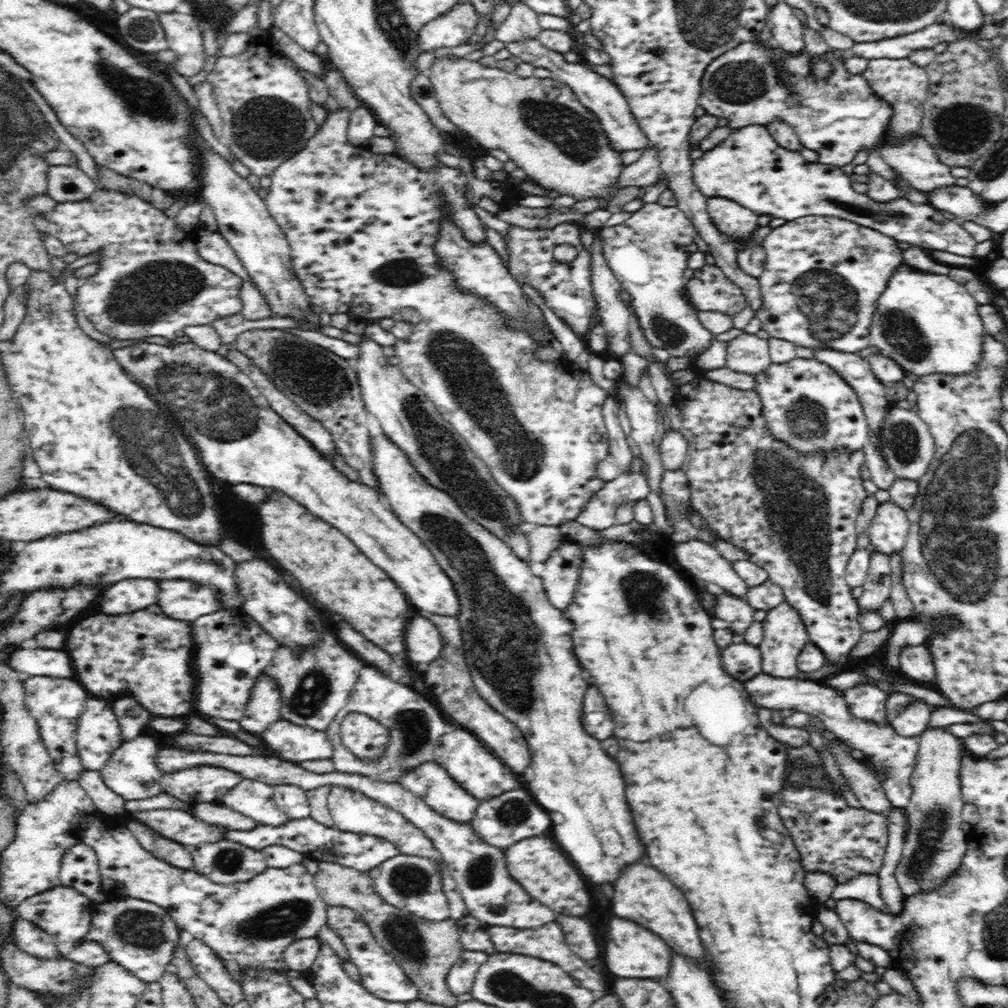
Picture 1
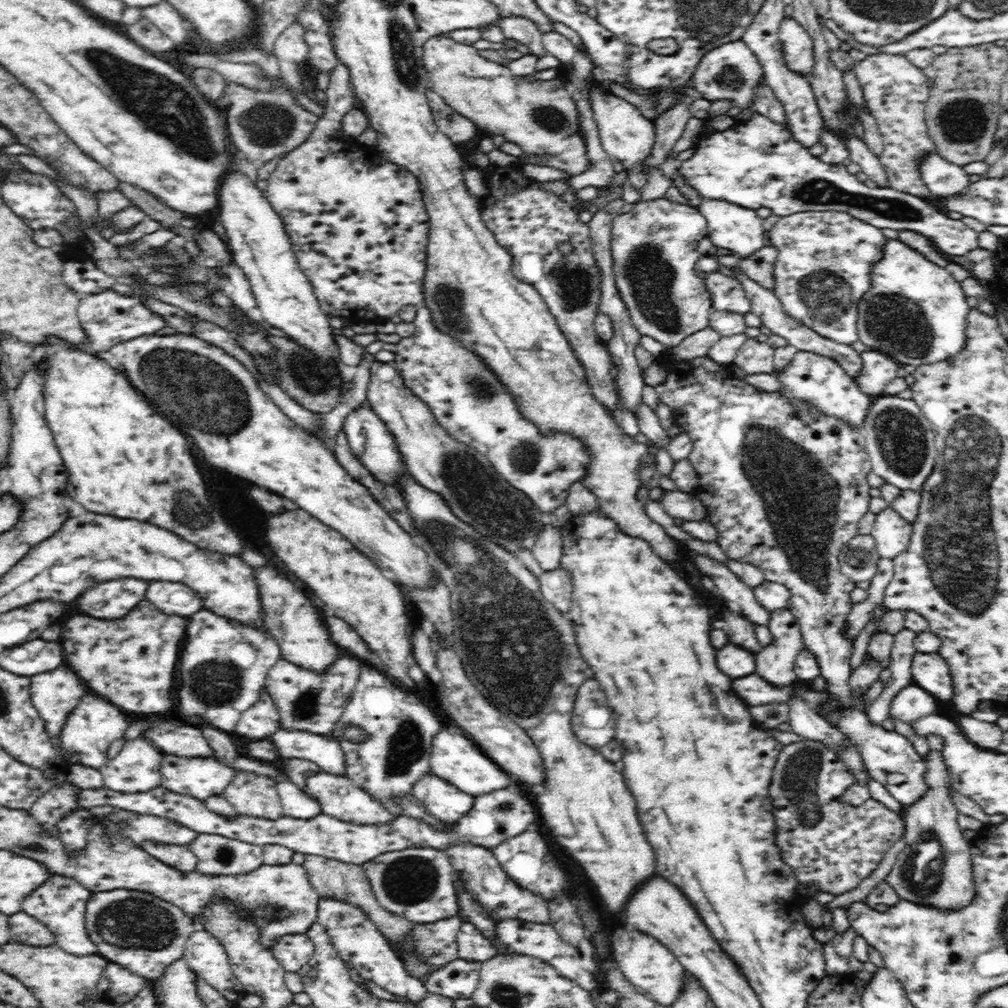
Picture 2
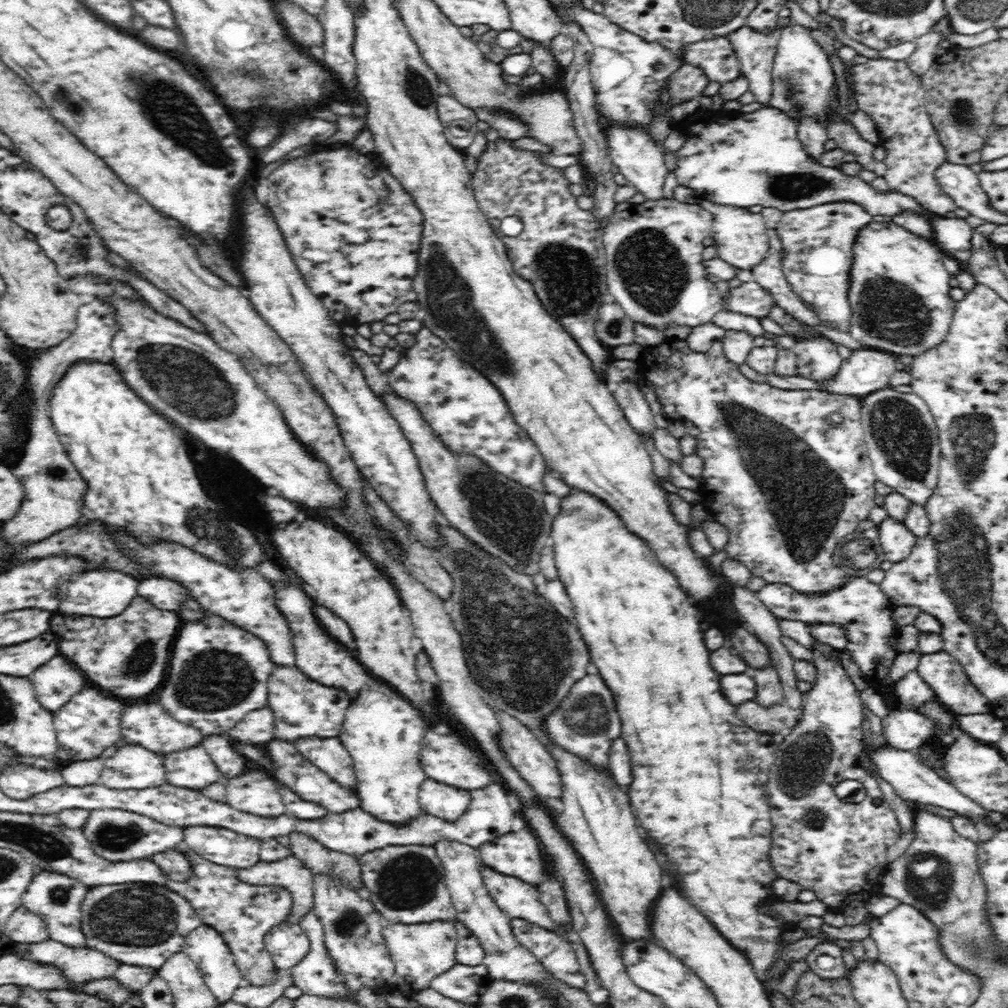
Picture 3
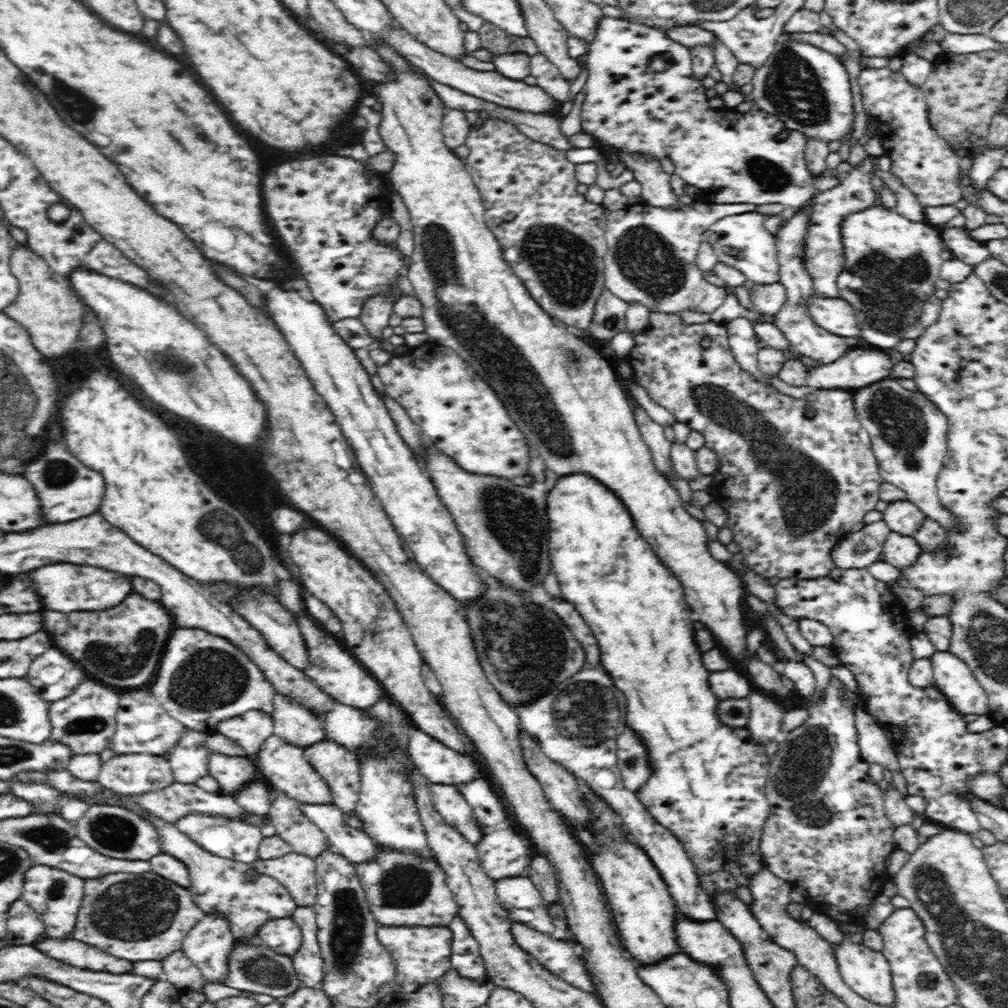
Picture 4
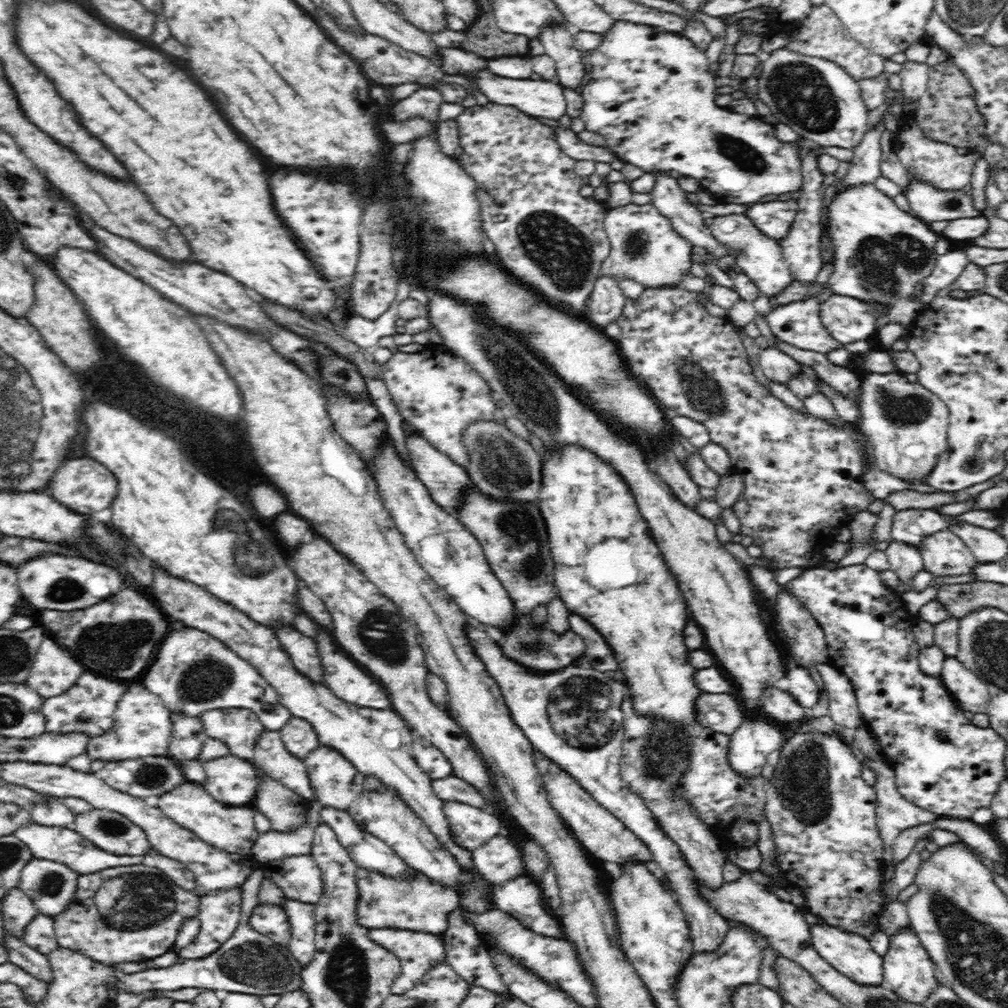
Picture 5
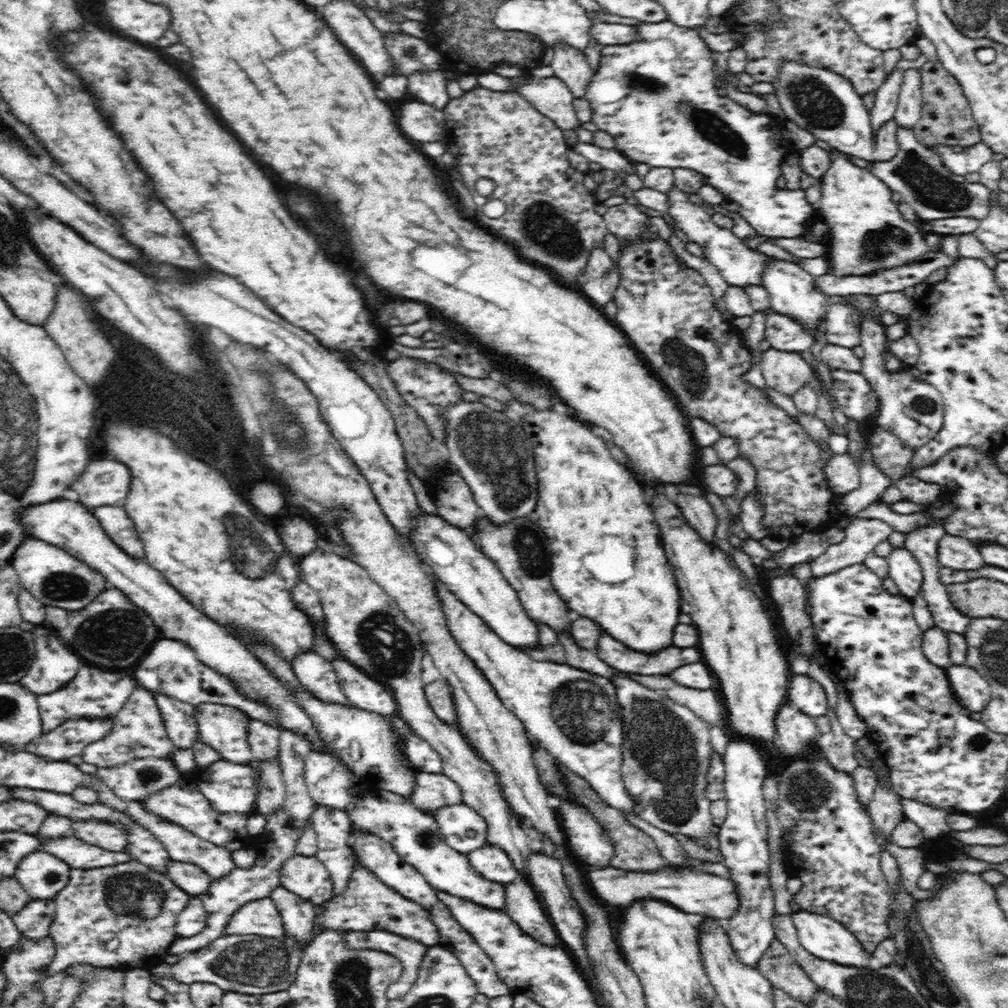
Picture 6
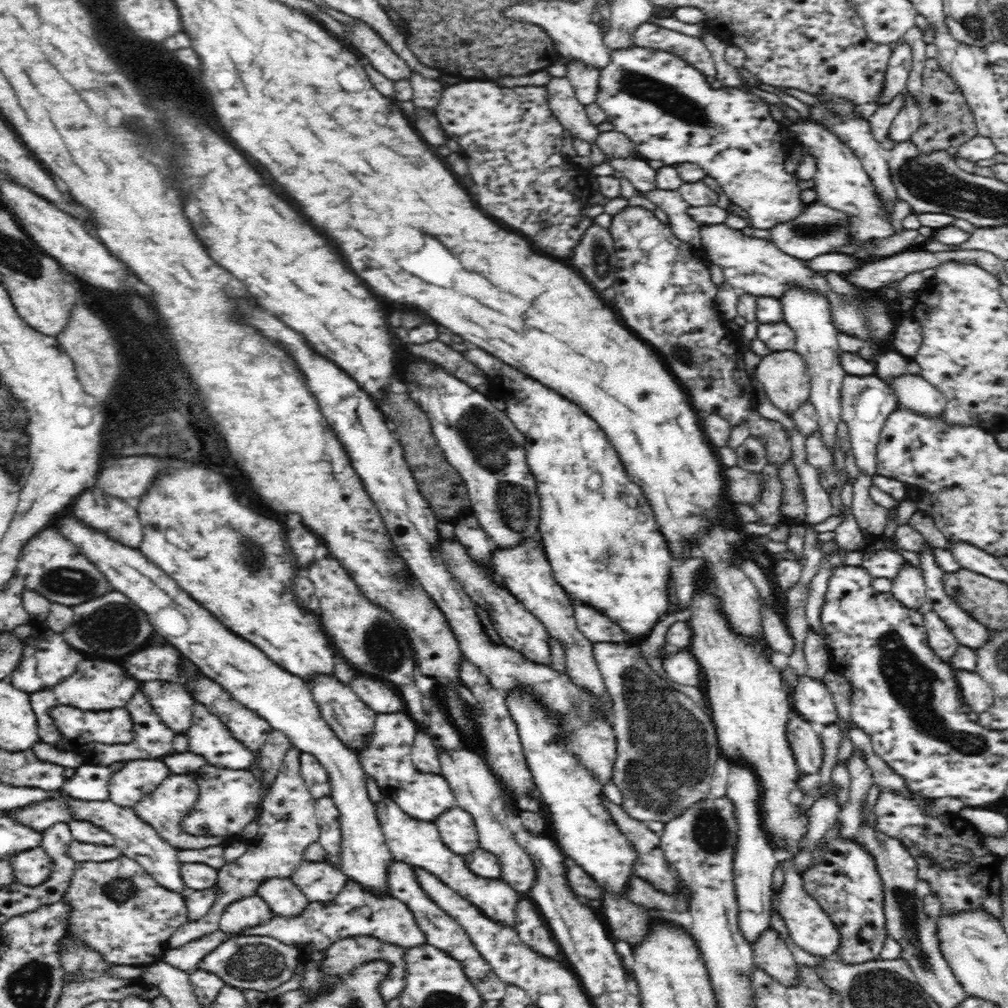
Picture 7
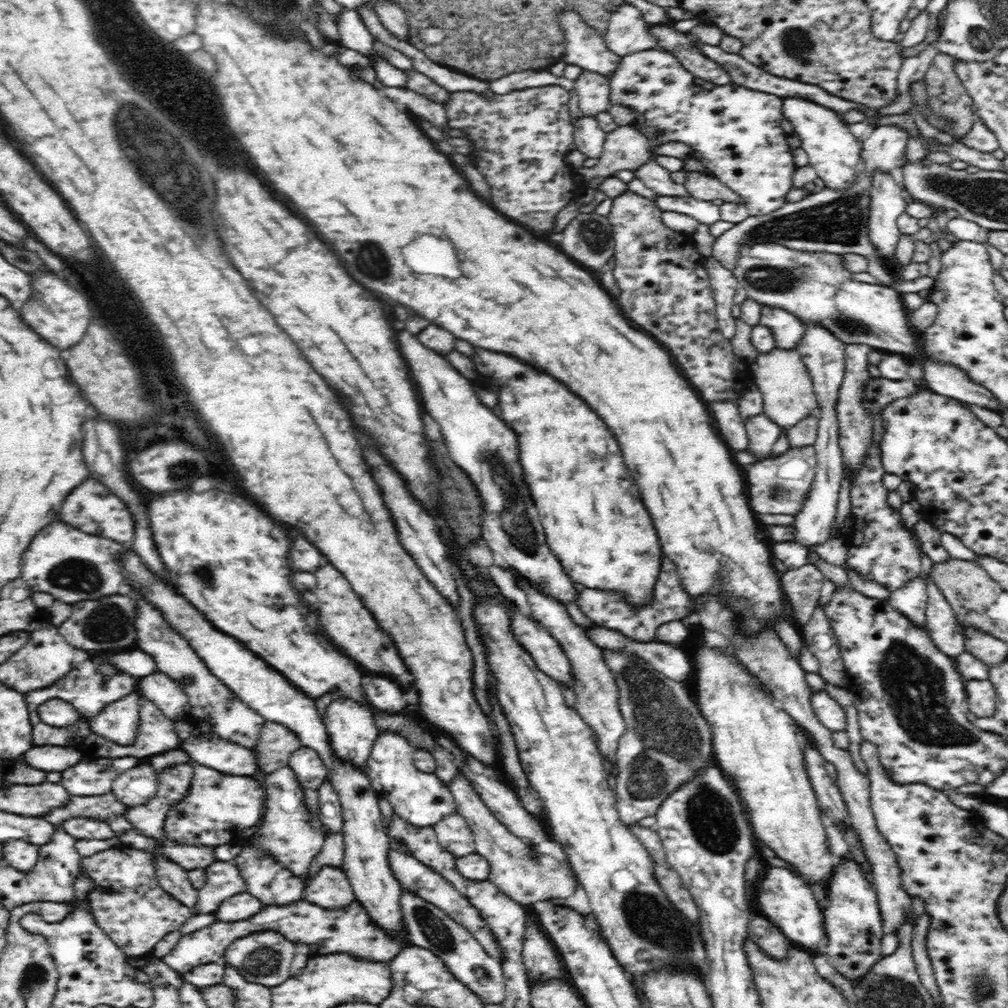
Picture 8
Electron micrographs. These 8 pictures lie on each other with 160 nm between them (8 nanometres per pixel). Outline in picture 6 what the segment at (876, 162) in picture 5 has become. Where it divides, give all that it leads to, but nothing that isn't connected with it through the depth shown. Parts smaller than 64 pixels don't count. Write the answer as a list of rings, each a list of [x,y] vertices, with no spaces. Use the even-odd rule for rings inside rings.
[[[894,68],[884,82],[875,90],[876,101],[874,102],[874,107],[869,111],[874,137],[888,120],[894,119],[903,81],[903,72],[903,70]]]

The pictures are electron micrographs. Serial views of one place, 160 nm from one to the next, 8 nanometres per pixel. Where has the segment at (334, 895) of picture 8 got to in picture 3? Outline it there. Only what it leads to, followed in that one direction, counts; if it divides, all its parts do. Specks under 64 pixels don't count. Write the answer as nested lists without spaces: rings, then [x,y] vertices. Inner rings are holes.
[[[292,854],[278,862],[258,861],[250,868],[237,869],[237,877],[246,884],[280,886],[290,892],[293,905],[285,920],[290,925],[299,925],[300,918],[313,910],[314,876],[315,874]]]

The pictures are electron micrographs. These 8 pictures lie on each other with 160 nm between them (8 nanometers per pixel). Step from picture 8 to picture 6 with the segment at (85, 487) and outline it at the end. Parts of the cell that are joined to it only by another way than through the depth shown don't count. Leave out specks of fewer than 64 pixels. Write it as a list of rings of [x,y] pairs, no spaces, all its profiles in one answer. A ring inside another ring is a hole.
[[[104,506],[104,508],[94,508],[94,516],[100,520],[102,528],[115,544],[130,556],[138,556],[144,560],[144,548],[142,542],[134,530],[132,520],[126,516],[124,508],[118,506]]]

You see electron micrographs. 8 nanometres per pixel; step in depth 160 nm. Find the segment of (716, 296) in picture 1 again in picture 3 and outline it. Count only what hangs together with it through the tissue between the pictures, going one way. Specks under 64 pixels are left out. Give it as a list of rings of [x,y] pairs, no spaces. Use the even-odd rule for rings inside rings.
[[[744,281],[736,288],[729,288],[729,295],[723,299],[723,310],[761,319],[774,303],[773,296],[756,281]]]

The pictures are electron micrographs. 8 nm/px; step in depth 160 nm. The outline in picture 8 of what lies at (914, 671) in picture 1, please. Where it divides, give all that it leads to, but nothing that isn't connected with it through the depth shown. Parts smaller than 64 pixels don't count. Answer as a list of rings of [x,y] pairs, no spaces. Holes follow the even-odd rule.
[[[966,680],[966,694],[969,712],[978,718],[992,716],[997,709],[997,694],[988,680]]]

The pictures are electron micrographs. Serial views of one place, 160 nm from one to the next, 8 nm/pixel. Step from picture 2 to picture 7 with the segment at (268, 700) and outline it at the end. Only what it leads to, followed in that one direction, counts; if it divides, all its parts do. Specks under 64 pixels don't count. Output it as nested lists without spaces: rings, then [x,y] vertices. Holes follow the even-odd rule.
[[[194,703],[193,720],[186,737],[190,742],[189,751],[204,756],[214,766],[248,770],[255,762],[256,752],[236,740],[222,719],[202,703]]]

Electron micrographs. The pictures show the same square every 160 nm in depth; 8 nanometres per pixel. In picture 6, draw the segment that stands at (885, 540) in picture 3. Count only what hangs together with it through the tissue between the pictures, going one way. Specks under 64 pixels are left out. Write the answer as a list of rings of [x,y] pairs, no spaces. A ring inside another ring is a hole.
[[[893,547],[888,555],[889,577],[898,590],[911,601],[923,584],[922,567],[916,557],[905,547]]]

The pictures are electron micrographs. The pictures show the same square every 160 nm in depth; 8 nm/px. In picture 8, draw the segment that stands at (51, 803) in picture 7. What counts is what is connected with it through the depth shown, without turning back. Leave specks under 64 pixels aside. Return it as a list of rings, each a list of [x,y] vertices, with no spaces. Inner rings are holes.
[[[72,796],[66,806],[56,807],[54,812],[46,814],[44,820],[50,820],[52,824],[62,824],[68,818],[74,816],[86,816],[86,818],[98,818],[100,821],[107,820],[110,816],[124,815],[127,811],[124,804],[114,800],[115,796]]]

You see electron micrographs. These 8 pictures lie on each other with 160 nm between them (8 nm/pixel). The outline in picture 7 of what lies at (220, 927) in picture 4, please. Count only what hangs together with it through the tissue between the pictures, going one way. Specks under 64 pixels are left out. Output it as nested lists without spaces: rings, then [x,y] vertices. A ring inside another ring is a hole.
[[[292,747],[285,756],[278,776],[270,786],[270,792],[265,792],[262,799],[260,814],[257,818],[257,837],[251,848],[234,862],[222,865],[217,872],[216,904],[200,920],[187,921],[174,932],[169,939],[169,948],[178,948],[199,940],[208,934],[217,932],[220,918],[228,906],[240,898],[258,894],[258,886],[268,878],[288,878],[305,859],[305,850],[319,840],[319,828],[315,815],[316,799],[310,794],[308,786],[300,774],[300,754],[302,752]]]

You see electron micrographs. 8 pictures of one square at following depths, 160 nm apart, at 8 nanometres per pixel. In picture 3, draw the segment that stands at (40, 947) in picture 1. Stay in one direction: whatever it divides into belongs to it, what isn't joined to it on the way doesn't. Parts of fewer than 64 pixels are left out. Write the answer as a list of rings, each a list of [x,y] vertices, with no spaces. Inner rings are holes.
[[[24,905],[10,915],[4,934],[17,944],[36,945],[49,940],[42,917],[30,912]]]

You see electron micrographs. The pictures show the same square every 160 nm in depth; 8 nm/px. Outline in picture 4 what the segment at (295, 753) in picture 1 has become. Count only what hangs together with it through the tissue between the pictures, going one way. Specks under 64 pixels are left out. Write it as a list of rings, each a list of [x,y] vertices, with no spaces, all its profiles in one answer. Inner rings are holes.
[[[324,739],[303,749],[308,762],[330,787],[330,798],[344,813],[354,811],[361,791],[359,756]]]

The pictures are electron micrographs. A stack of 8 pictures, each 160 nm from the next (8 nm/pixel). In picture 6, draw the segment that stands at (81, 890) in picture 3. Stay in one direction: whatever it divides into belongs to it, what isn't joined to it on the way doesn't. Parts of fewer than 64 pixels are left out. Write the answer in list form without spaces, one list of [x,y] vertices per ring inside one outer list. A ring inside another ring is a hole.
[[[39,849],[20,860],[15,877],[34,900],[53,899],[70,880],[70,865]]]

